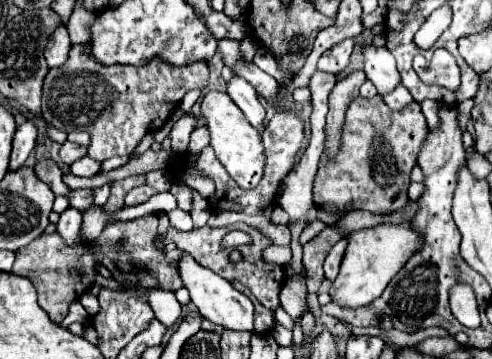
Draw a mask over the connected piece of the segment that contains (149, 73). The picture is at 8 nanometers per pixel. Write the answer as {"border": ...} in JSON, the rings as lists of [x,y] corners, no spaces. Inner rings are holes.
{"border":[[[72,45],[70,57],[62,69],[50,69],[44,81],[42,93],[42,117],[48,125],[72,133],[72,131],[86,131],[90,133],[92,141],[88,147],[88,157],[96,161],[104,161],[114,155],[130,155],[136,145],[142,141],[146,133],[158,131],[172,115],[172,111],[180,105],[182,97],[192,89],[204,89],[208,85],[208,61],[196,61],[190,65],[170,65],[160,57],[154,57],[146,65],[102,65],[92,55],[90,45]]]}

